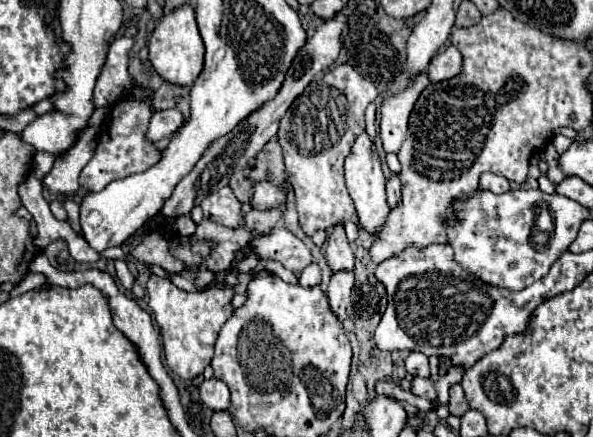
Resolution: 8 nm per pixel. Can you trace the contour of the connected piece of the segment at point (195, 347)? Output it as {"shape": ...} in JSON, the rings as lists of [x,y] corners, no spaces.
{"shape":[[[150,276],[148,284],[146,284],[146,294],[148,294],[148,306],[152,308],[154,320],[162,334],[166,364],[180,378],[200,376],[212,360],[214,342],[218,338],[222,324],[234,312],[234,308],[232,308],[234,288],[232,286],[226,286],[226,288],[214,286],[214,288],[206,288],[202,292],[184,292],[184,290],[176,288],[168,278]]]}

